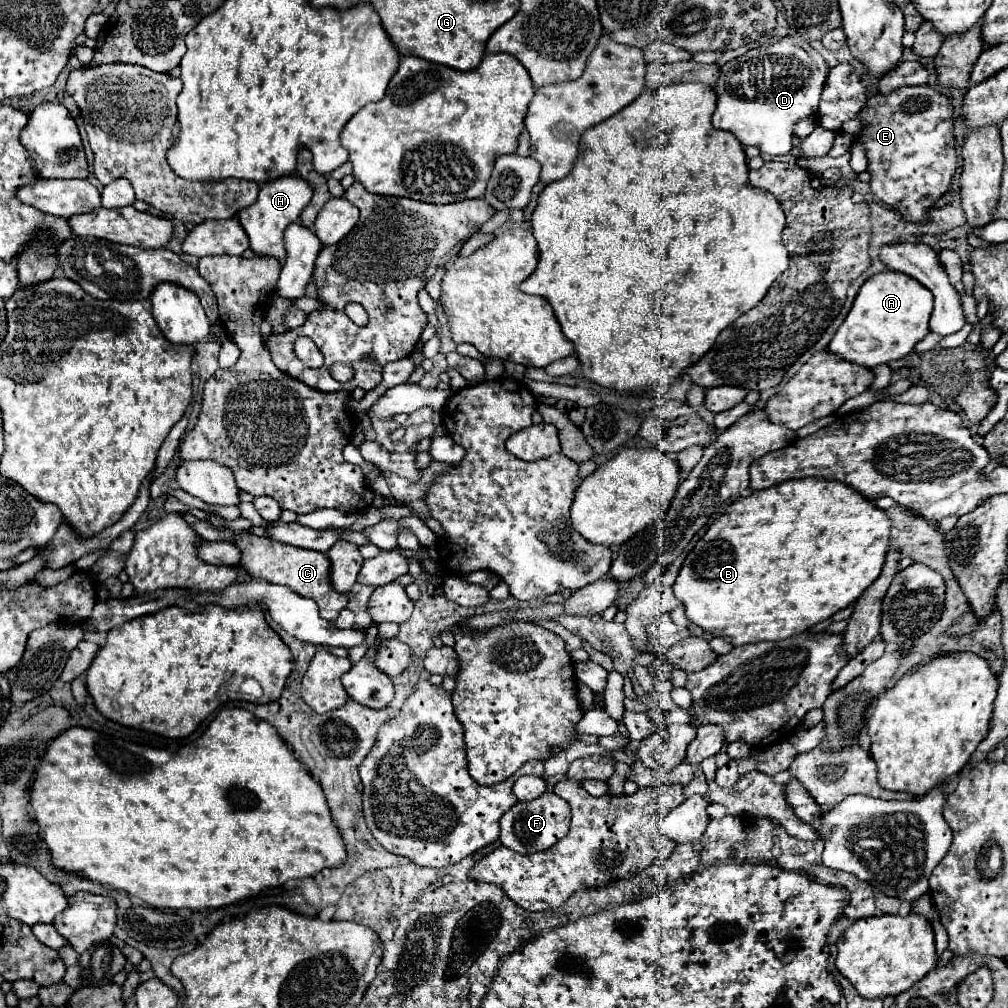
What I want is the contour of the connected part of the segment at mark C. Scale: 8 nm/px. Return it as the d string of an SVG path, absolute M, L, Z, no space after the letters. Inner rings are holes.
M237 533L235 545L243 553L241 567L251 577L291 587L297 595L313 599L319 605L319 611L321 611L321 615L327 621L335 621L339 611L349 603L349 593L339 593L331 585L331 579L329 579L331 563L329 563L325 553L317 553L317 551L311 551L311 549L299 549L299 547L291 547L291 545L283 545L279 541L271 541L267 537L257 537L257 535L251 535L251 533Z

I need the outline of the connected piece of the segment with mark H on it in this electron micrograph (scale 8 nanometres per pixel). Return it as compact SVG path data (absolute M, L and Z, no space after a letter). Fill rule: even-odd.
M283 175L279 179L263 183L257 201L239 213L239 221L245 233L249 235L251 249L257 255L277 257L279 261L283 261L285 259L283 231L289 223L299 219L299 213L305 209L307 201L311 201L311 185L307 185L307 181L303 181L297 175Z

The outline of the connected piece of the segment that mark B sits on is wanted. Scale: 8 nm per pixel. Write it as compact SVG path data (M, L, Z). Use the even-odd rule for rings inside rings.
M791 479L765 491L753 491L749 497L741 497L735 503L731 503L727 511L707 529L703 539L695 545L693 557L685 559L681 573L673 585L673 591L675 597L685 605L685 615L689 621L693 621L703 631L715 637L727 639L731 645L747 645L755 641L781 641L789 639L791 635L807 631L809 627L829 619L837 611L851 605L879 577L887 549L889 549L889 517L885 515L885 511L877 509L871 501L867 501L863 495L855 493L851 487L843 483L823 479Z

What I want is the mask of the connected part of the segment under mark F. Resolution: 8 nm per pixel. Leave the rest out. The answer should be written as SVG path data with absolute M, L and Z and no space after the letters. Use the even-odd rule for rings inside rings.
M543 793L541 797L527 801L527 803L515 803L503 817L501 817L501 835L499 841L523 855L545 851L547 847L555 845L559 839L563 839L569 831L569 819L571 809L565 799L561 799L555 793Z

